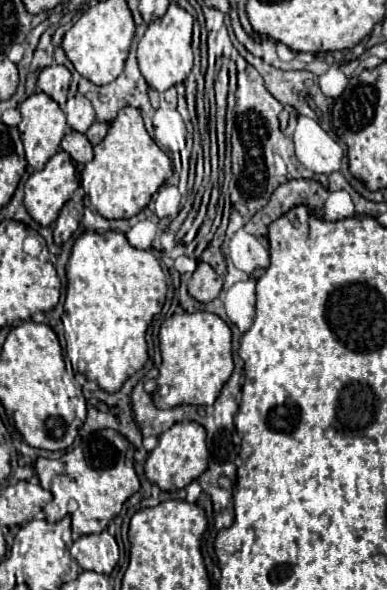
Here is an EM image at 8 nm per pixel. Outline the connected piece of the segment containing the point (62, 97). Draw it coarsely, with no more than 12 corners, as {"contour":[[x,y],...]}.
{"contour":[[61,64],[43,68],[39,90],[61,106],[67,102],[71,72]]}

